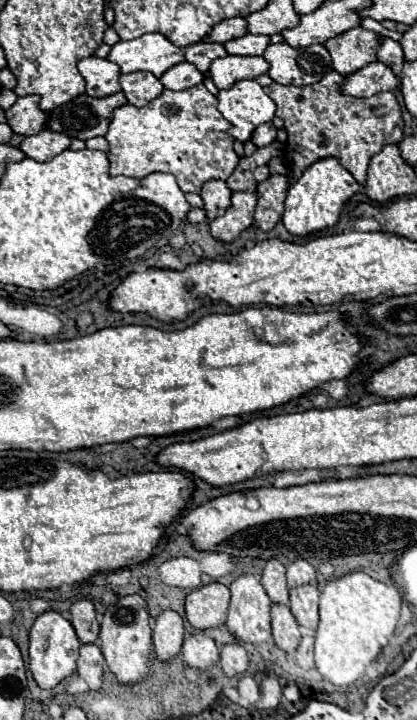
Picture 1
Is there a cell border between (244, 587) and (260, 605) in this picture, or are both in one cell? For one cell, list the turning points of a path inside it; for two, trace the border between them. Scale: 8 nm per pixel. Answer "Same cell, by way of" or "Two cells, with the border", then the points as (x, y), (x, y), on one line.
Same cell, by way of (262, 601)

